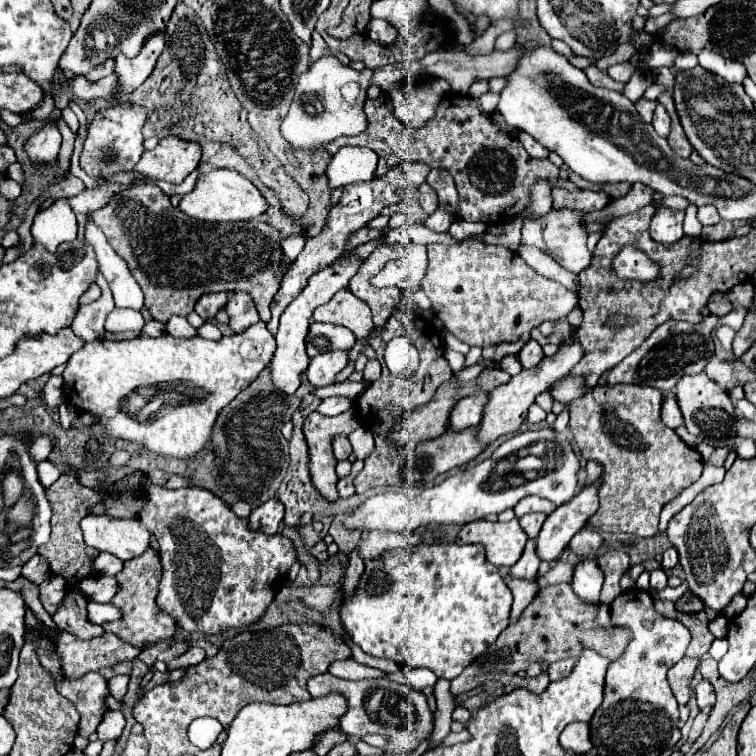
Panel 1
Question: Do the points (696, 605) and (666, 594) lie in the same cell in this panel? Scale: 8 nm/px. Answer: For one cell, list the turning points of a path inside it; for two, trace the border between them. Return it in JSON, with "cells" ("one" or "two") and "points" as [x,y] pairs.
{"cells":"two","points":[[675,603],[678,600],[680,600],[680,598],[682,598],[682,596],[684,596],[684,594],[689,589]]}

